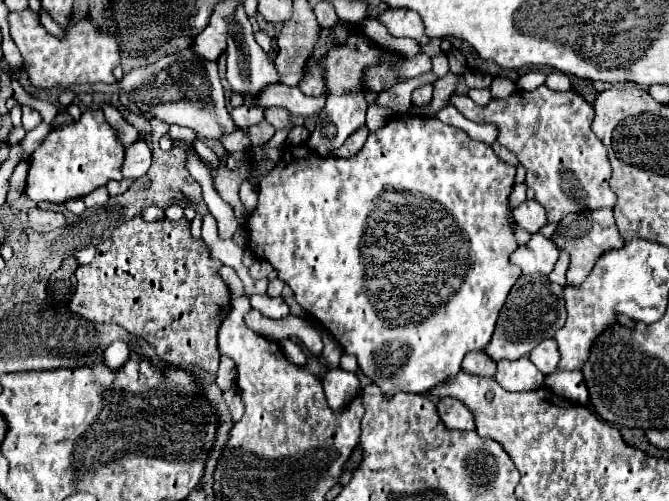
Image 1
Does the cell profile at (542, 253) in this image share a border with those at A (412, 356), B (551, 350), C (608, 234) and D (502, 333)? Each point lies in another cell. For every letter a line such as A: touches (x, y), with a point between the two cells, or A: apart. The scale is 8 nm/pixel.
A: touches (514, 263)
B: apart
C: touches (554, 244)
D: touches (534, 273)

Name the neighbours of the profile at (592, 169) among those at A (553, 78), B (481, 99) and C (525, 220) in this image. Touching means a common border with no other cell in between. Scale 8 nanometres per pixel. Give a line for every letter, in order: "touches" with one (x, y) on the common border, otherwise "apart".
A: touches (557, 90)
B: touches (477, 104)
C: touches (543, 207)

